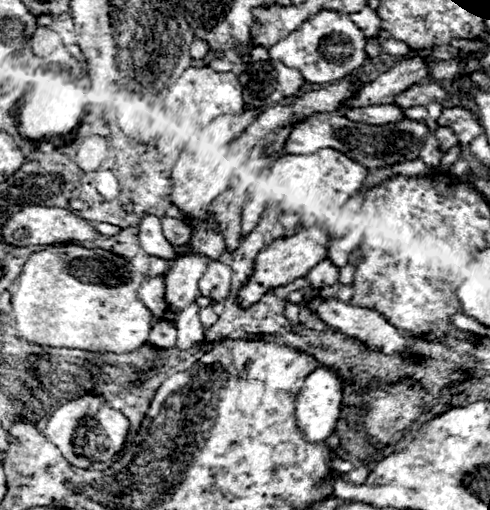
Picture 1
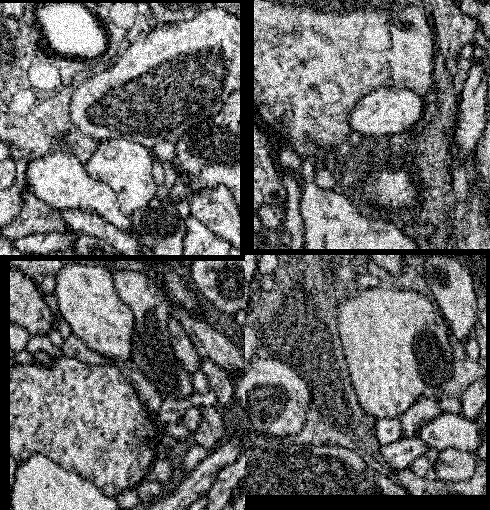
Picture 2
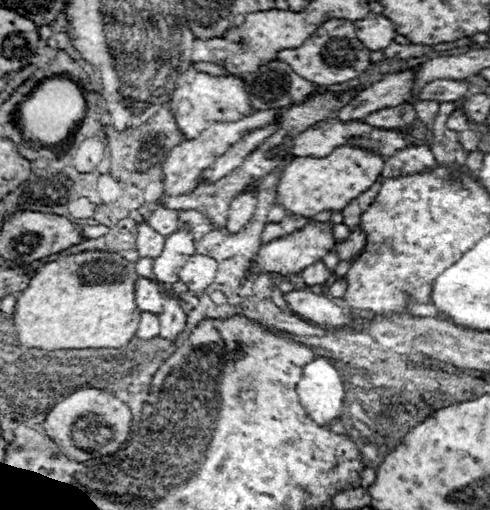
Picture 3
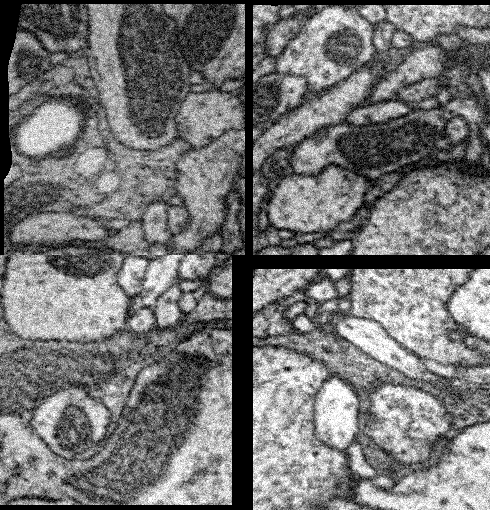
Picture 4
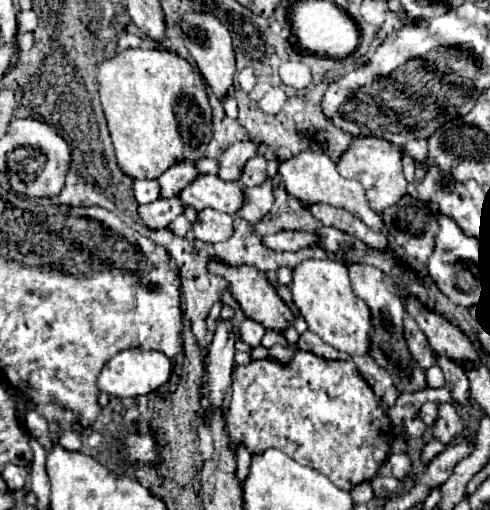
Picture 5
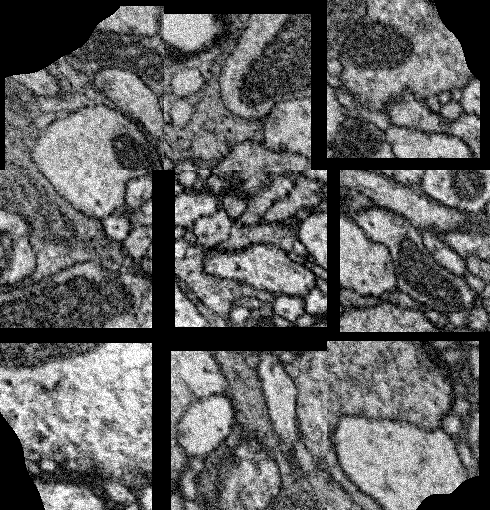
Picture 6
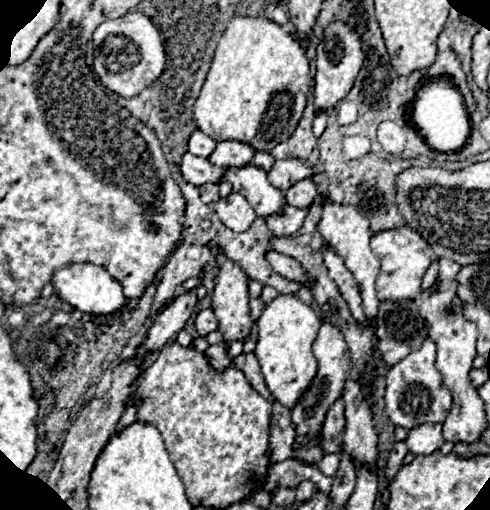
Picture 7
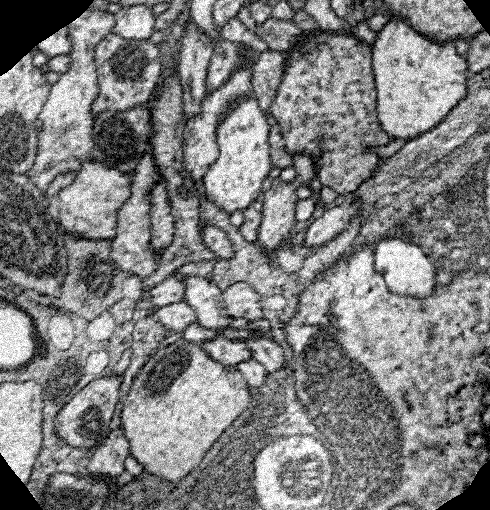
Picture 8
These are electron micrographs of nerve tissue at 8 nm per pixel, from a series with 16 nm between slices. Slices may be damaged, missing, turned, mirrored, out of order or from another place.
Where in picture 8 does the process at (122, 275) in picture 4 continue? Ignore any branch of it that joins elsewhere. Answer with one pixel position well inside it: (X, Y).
(229, 351)

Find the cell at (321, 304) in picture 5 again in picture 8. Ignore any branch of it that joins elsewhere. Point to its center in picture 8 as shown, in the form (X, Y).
(235, 180)

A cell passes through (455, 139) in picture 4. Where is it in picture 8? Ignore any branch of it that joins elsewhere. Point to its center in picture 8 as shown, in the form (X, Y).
(259, 11)

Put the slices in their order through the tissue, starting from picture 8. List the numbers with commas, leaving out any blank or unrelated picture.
8, 3, 7, 5, 2, 1, 6, 4

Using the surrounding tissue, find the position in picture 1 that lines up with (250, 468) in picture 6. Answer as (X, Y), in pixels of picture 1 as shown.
(384, 400)

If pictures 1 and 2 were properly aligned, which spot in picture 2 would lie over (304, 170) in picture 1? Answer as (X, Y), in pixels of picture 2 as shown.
(103, 299)

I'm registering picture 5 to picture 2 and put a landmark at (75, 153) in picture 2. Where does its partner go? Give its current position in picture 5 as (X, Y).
(325, 150)

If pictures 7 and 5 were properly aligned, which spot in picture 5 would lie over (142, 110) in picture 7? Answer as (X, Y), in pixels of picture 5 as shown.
(77, 196)

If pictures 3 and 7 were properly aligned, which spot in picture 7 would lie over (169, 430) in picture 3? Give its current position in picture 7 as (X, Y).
(98, 127)

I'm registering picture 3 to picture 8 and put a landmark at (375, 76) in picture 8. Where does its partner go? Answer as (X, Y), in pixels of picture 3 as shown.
(473, 248)

